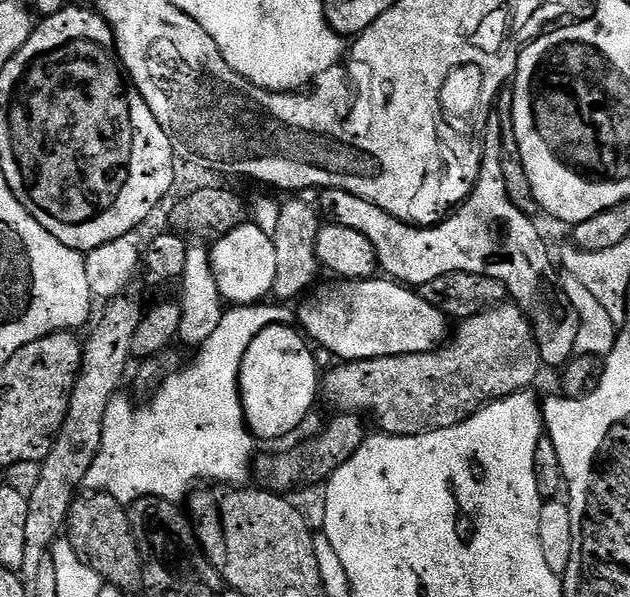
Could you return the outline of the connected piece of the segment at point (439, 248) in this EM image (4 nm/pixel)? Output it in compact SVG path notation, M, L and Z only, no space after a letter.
M494 114L488 117L484 128L480 176L476 179L476 185L463 204L438 224L406 224L386 214L386 210L366 202L366 198L358 198L346 190L325 188L319 196L319 207L324 207L335 223L350 226L350 230L358 230L358 234L366 234L366 238L370 238L379 271L385 277L405 286L434 282L434 278L442 278L442 274L455 272L500 280L508 289L509 297L523 312L528 313L540 347L540 362L545 369L563 369L576 355L580 325L578 314L567 302L556 304L557 293L547 288L547 272L552 268L548 248L539 230L532 225L535 224L533 217L522 214L522 210L510 202L510 194L506 194L506 182L502 178L500 119Z

